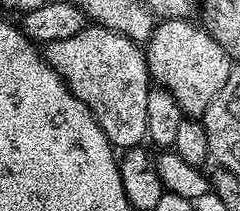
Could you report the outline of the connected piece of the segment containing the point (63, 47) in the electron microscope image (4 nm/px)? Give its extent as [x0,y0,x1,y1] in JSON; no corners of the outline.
[43,26,151,150]

